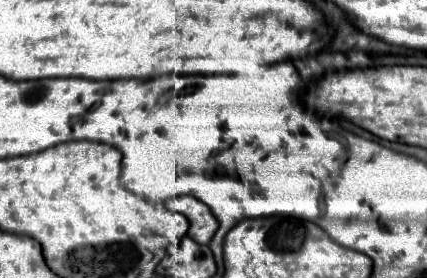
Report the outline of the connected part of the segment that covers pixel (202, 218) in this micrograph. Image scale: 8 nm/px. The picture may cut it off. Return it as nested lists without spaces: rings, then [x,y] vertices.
[[[185,195],[185,197],[173,197],[167,201],[167,207],[171,211],[177,211],[189,219],[189,231],[187,235],[193,241],[199,241],[199,245],[207,245],[217,231],[217,219],[213,217],[211,209],[201,203],[199,199]]]

